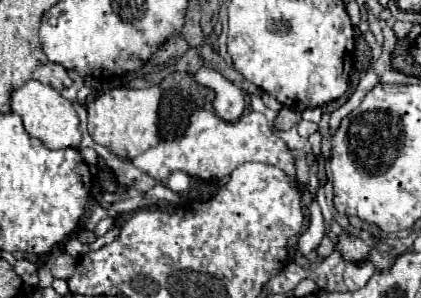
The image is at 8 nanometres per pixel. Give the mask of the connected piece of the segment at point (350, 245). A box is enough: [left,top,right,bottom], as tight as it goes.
[334,235,370,263]

